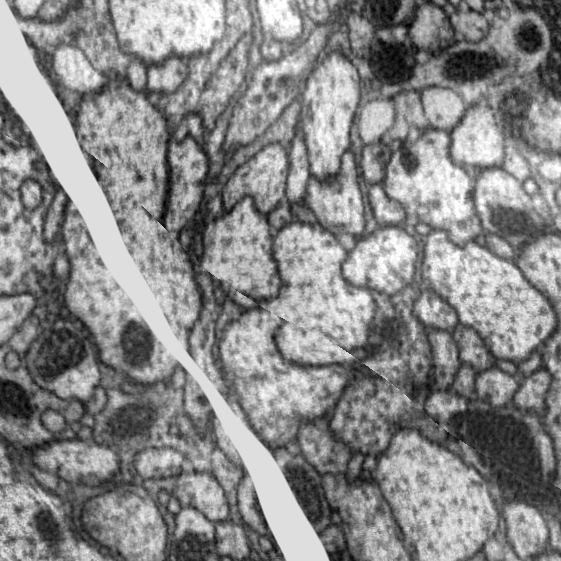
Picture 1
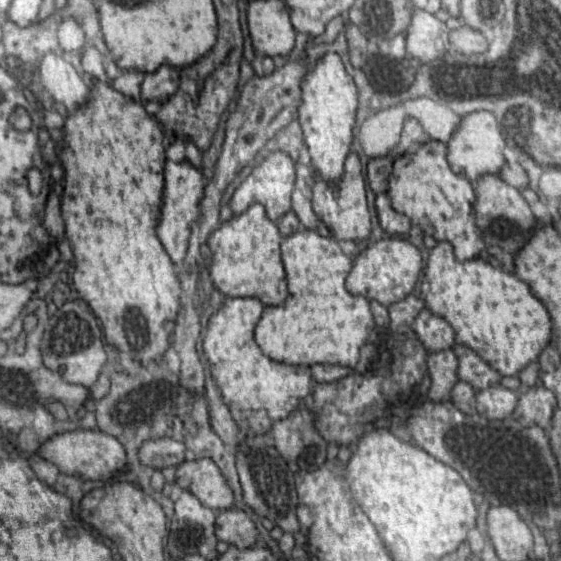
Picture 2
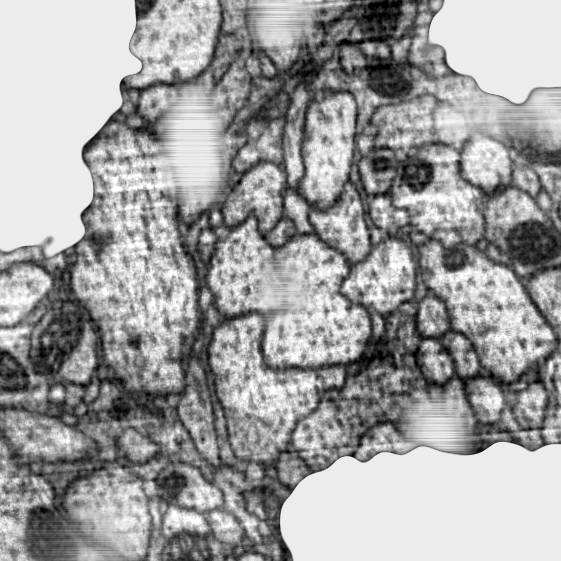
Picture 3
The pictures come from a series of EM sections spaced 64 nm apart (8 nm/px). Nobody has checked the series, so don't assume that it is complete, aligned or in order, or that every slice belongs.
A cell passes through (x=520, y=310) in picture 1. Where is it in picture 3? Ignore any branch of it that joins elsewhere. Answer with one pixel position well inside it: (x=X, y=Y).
(x=487, y=304)

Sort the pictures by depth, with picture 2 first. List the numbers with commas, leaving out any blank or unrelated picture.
2, 1, 3

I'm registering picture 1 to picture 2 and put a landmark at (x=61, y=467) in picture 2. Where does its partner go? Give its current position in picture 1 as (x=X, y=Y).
(x=66, y=478)

